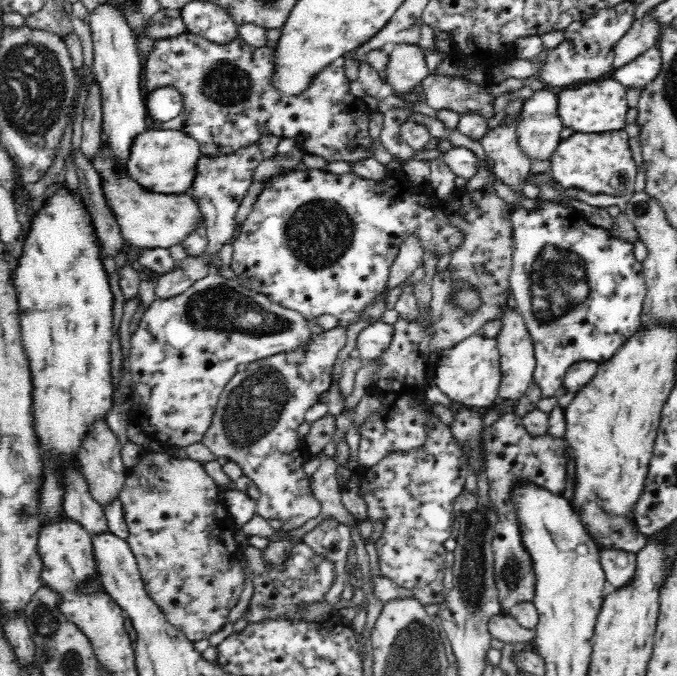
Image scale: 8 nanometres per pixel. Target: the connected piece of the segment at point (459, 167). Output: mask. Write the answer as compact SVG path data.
M452 146L445 152L440 152L438 149L420 150L416 152L414 159L428 160L434 157L442 157L450 169L464 180L472 180L480 170L478 157L470 149L462 146Z

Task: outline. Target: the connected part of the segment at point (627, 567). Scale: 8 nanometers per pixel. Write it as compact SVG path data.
M617 550L602 551L600 554L601 566L611 589L624 588L634 582L637 571L636 555Z

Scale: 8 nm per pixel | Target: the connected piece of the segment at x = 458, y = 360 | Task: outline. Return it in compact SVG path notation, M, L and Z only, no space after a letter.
M476 334L440 351L432 368L432 377L451 401L469 408L483 407L487 410L493 407L500 401L501 356L497 340Z

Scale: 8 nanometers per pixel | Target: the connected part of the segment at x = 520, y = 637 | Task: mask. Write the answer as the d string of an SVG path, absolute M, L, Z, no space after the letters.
M508 612L491 616L491 619L488 620L487 629L493 638L504 643L528 643L532 642L536 636L535 629L524 628Z

